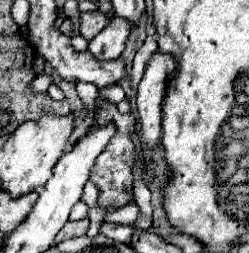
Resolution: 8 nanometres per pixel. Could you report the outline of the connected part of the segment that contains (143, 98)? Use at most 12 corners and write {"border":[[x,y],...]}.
{"border":[[156,52],[138,84],[140,142],[154,150],[160,104],[174,72],[172,56]]}

